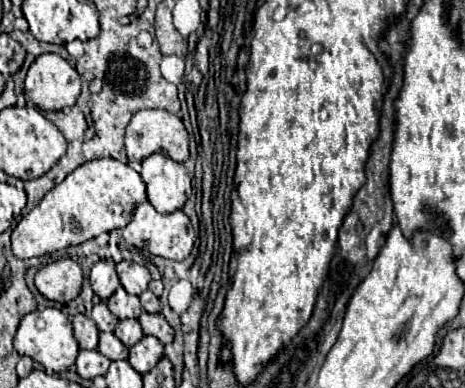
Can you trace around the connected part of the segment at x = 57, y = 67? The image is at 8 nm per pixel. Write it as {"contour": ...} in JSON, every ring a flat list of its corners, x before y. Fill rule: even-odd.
{"contour":[[57,53,39,55,27,71,25,95,41,111,61,111,71,107,79,93,79,73]]}

